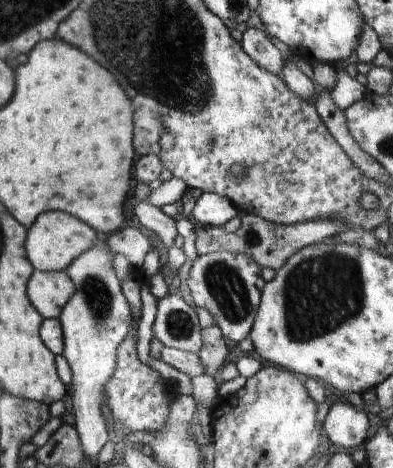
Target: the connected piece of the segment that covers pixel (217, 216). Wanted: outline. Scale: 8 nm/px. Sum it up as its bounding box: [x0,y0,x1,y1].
[192,193,239,227]

